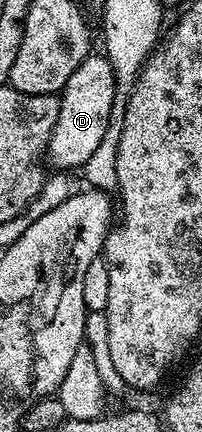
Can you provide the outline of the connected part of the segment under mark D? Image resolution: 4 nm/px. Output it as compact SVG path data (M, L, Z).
M90 55L75 67L75 75L67 79L59 94L61 106L59 119L55 121L55 131L51 133L47 150L47 161L57 171L77 171L101 149L105 136L109 133L109 119L115 115L115 75L111 63L104 55Z

